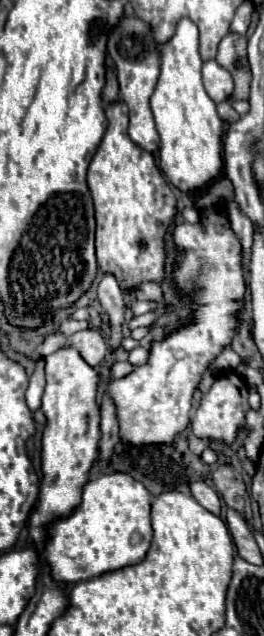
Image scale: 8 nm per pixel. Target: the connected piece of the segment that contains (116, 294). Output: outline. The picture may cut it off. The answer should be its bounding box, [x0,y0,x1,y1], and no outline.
[98,276,124,350]

